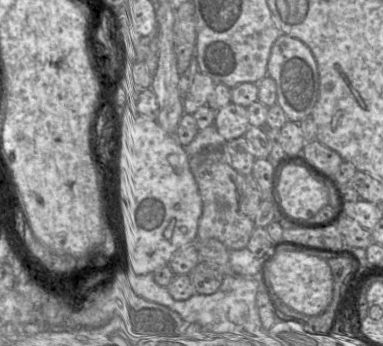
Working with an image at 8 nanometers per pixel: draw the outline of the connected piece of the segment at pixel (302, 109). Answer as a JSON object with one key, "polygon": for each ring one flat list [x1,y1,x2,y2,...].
{"polygon":[[281,35,272,46,267,64,267,77,276,85,276,105,280,106,288,121,299,122,309,118,319,95,319,73,316,60,309,47,297,38]]}

